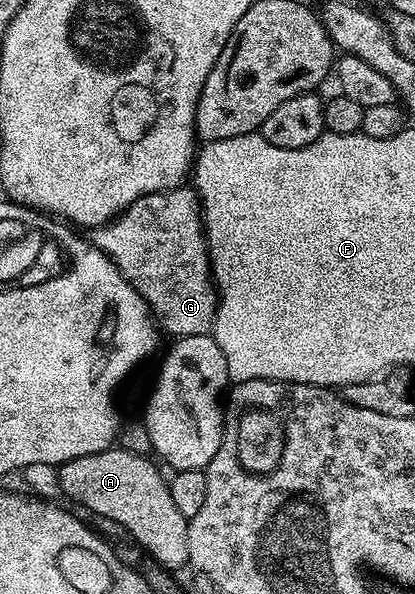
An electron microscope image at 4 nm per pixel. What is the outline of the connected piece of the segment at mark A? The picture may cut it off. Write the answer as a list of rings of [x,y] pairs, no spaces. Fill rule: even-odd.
[[[118,448],[93,452],[63,463],[58,467],[62,497],[72,498],[79,506],[108,518],[142,546],[155,562],[167,570],[179,572],[188,565],[188,519],[177,512],[169,496],[167,478],[151,463],[150,457],[133,456]]]

